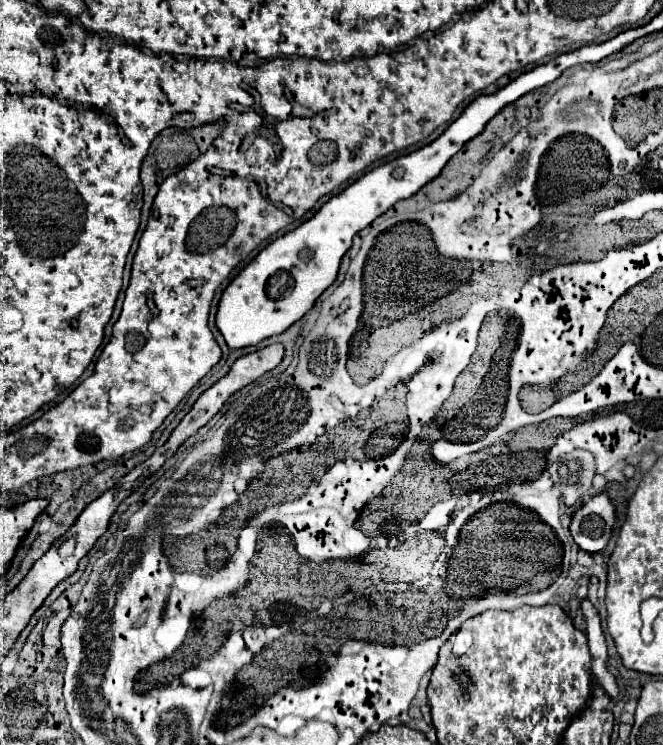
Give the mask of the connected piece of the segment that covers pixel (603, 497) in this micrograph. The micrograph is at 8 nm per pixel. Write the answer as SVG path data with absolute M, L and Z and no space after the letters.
M604 491L594 495L572 515L570 535L580 549L588 553L598 553L608 545L614 523L616 507L610 495Z

